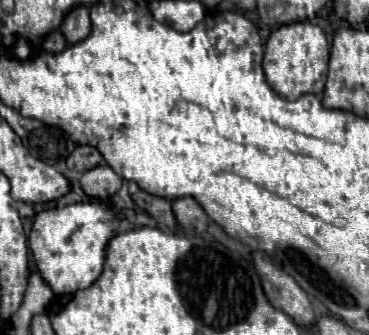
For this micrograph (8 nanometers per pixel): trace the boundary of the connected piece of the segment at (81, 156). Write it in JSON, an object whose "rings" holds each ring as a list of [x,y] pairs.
{"rings":[[[78,146],[66,160],[68,168],[78,170],[78,172],[86,172],[98,166],[100,162],[102,162],[102,154],[94,146]]]}

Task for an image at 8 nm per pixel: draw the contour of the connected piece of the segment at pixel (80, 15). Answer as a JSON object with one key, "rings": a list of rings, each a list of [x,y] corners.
{"rings":[[[78,6],[74,8],[62,22],[60,32],[64,34],[68,44],[82,42],[90,34],[90,10],[88,6]]]}

